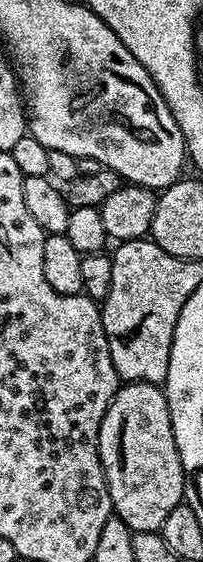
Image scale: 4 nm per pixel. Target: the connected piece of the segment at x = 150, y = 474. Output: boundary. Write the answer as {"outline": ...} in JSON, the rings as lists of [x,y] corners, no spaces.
{"outline":[[[125,382],[116,391],[100,429],[100,459],[110,492],[115,517],[122,519],[137,534],[160,531],[166,524],[166,516],[184,502],[184,469],[182,456],[178,456],[178,444],[174,440],[174,428],[170,420],[170,408],[163,389],[154,382]]]}

